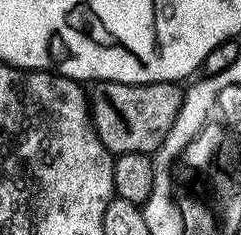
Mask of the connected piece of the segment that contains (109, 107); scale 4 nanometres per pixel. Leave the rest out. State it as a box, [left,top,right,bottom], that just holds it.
[88,81,183,157]

